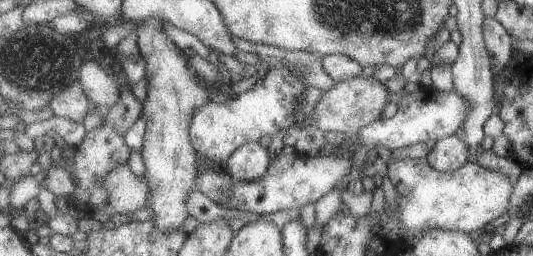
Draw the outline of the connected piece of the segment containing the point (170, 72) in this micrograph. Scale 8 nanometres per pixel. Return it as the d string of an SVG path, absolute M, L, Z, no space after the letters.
M157 17L146 19L137 24L137 31L141 55L144 55L144 59L148 63L146 67L148 67L147 77L149 78L147 97L143 103L143 116L147 119L147 128L143 139L142 155L146 168L145 176L150 185L150 199L148 199L146 209L153 212L150 221L154 223L156 229L160 229L162 233L172 233L172 231L183 227L190 217L188 197L196 189L196 179L199 179L201 173L199 155L196 152L194 141L191 139L190 123L192 123L196 109L210 102L210 95L208 95L205 85L194 79L195 70L189 65L189 57L186 57L183 50L174 45L166 35L164 22Z

